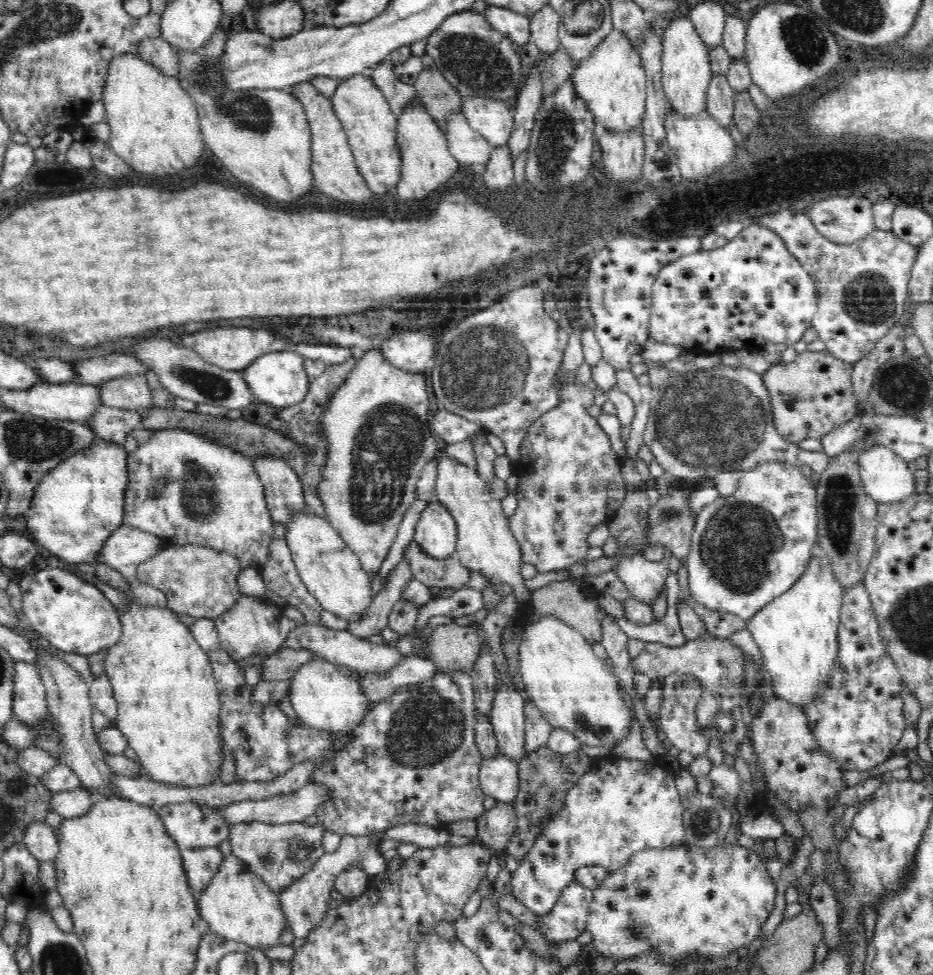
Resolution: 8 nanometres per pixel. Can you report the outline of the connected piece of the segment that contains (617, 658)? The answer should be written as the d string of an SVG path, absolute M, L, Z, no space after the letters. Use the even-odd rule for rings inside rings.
M606 616L601 625L602 638L600 644L606 651L608 659L616 666L616 676L622 679L624 690L630 692L632 686L632 669L630 669L630 654L628 654L628 637L620 631L618 625L612 623L612 617Z

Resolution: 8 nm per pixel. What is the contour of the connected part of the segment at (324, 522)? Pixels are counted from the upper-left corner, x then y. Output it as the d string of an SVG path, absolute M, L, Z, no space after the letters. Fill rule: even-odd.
M300 508L284 522L284 540L300 578L326 611L346 619L358 620L371 606L371 586L357 556L348 548L326 517Z

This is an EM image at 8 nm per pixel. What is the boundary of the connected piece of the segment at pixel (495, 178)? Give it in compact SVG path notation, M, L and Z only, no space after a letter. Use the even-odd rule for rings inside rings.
M502 144L502 146L493 147L490 158L486 162L486 172L484 172L484 183L490 190L504 188L513 183L515 156L513 156L512 148L509 144ZM490 184L490 186L488 186ZM494 186L494 188L492 188Z

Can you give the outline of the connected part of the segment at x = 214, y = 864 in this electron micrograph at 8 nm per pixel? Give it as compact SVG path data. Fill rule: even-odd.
M218 847L199 849L181 848L183 868L192 890L199 894L210 880L219 872L220 864L224 861L224 854Z

